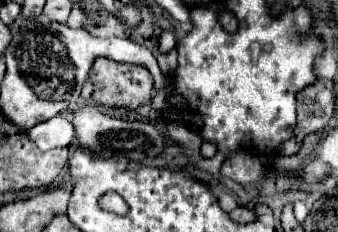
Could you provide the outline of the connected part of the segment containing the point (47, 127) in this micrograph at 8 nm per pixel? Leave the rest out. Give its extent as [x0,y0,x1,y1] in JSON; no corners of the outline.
[27,115,73,151]

